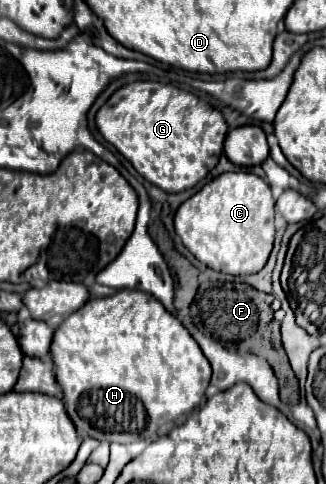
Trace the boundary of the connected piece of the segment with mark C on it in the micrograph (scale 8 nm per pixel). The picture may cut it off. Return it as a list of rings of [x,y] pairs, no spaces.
[[[222,173],[178,207],[174,231],[206,267],[228,275],[258,273],[266,265],[274,243],[274,197],[258,175]]]

